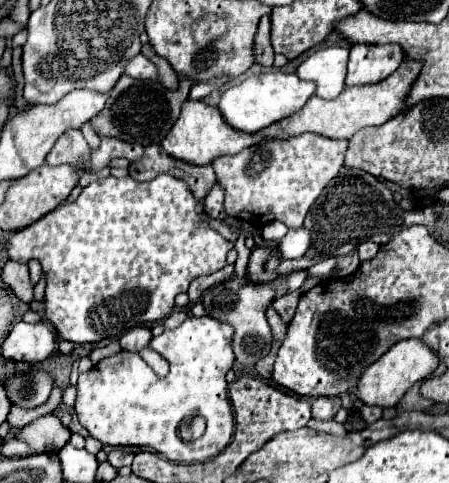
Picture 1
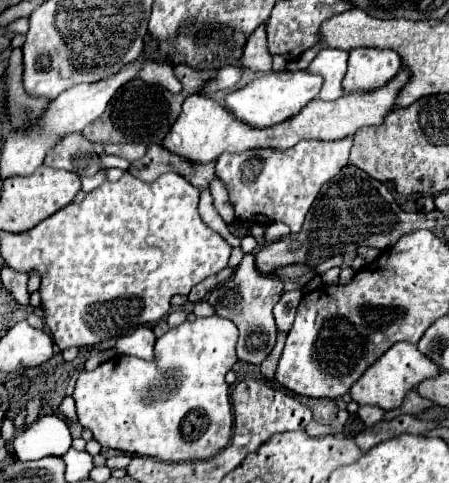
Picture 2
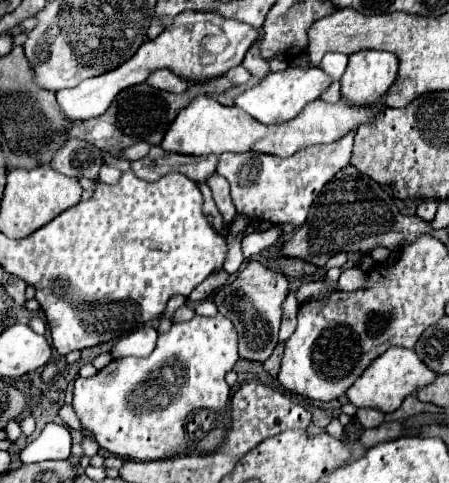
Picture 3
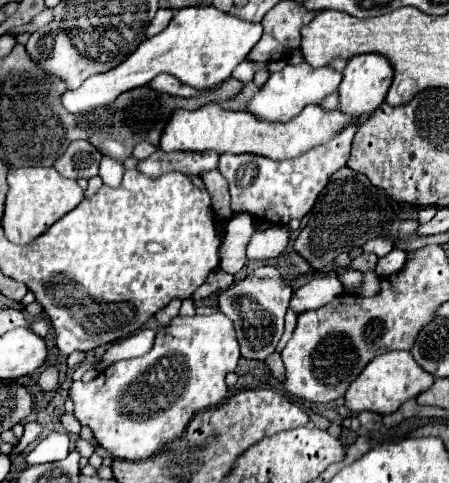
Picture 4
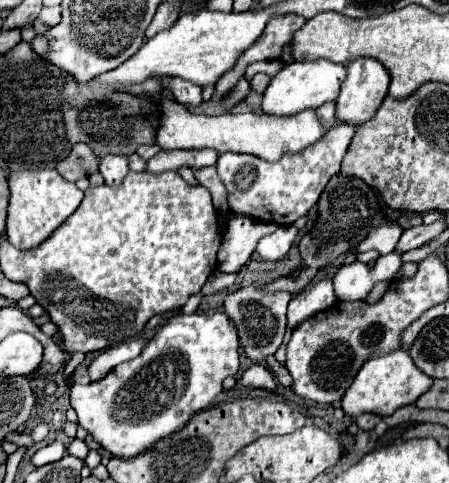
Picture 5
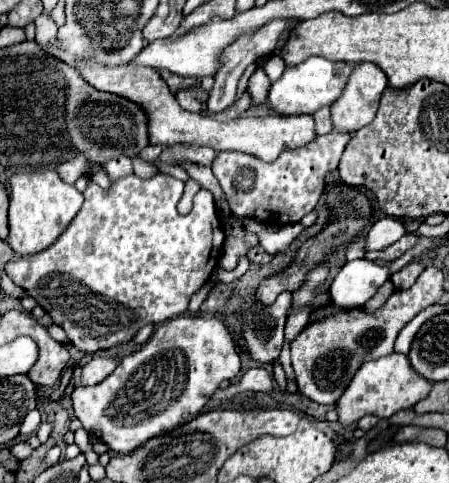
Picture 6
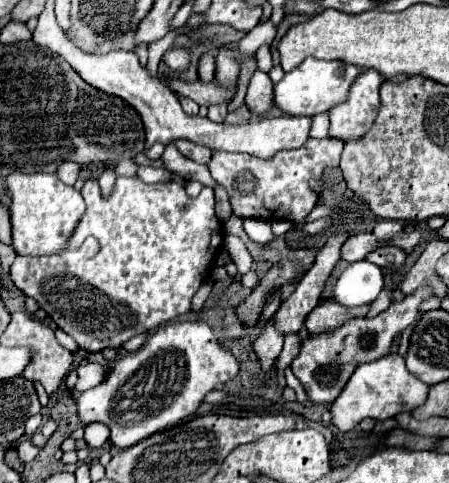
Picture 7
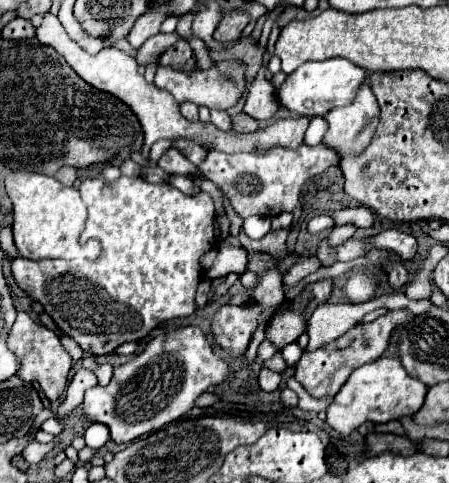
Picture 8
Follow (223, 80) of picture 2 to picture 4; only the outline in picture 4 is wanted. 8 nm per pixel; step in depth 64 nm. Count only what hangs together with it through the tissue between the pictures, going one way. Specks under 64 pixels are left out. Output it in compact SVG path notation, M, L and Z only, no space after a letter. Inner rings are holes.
M246 60L232 72L232 76L236 78L236 80L240 80L240 82L244 82L244 84L248 84L250 80L252 80L252 76L254 76L254 66L250 66Z

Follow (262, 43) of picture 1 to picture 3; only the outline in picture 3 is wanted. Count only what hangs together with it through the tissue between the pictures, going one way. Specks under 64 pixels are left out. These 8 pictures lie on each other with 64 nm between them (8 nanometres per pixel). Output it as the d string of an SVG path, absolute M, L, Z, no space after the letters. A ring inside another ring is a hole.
M260 38L248 48L242 66L244 66L250 74L254 74L254 76L258 76L258 78L264 78L264 76L270 72L270 62L260 56Z

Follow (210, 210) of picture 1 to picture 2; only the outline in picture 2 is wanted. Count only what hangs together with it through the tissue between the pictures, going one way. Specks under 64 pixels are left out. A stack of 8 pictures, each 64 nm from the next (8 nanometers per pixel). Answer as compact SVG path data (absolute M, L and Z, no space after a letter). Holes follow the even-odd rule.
M218 178L212 180L212 184L210 184L210 194L212 194L212 198L214 198L214 208L216 208L216 212L222 216L226 224L232 223L236 219L235 213L232 212L232 206L228 204L228 192L226 192L224 184L222 184Z

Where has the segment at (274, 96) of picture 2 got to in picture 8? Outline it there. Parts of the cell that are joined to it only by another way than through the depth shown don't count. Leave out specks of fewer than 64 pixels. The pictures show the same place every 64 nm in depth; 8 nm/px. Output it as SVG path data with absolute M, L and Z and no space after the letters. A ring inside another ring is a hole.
M330 58L322 62L306 62L300 68L296 68L278 88L278 102L280 106L288 108L290 112L296 112L300 116L324 116L336 106L350 104L356 96L356 88L364 80L366 70L344 60L344 58Z

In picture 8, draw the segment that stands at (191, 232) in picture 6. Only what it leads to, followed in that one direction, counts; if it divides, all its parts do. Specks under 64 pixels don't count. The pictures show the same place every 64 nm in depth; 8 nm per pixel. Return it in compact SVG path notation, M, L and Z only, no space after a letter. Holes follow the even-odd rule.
M98 176L84 180L78 190L88 206L86 230L82 232L80 242L98 238L102 244L100 258L92 262L72 264L66 260L28 260L18 256L12 260L12 276L16 284L32 300L40 302L56 326L64 334L72 336L80 348L92 356L110 354L124 342L142 340L150 330L166 320L190 316L196 310L194 294L202 278L200 258L208 254L216 244L216 216L212 196L208 192L186 196L172 184L150 184L138 176L120 176L112 184L106 184L104 178Z

